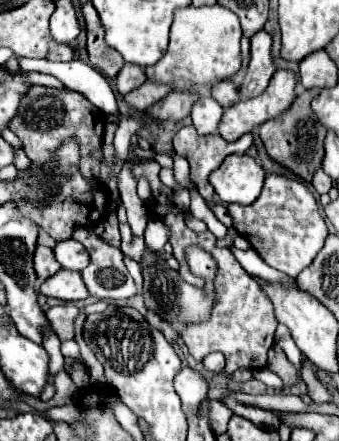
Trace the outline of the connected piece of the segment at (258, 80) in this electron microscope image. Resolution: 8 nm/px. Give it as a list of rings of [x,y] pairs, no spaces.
[[[259,30],[257,34],[251,36],[251,62],[247,66],[247,76],[241,84],[241,94],[245,98],[255,98],[263,94],[265,88],[269,86],[269,80],[277,70],[271,56],[271,48],[273,38],[269,32]]]

